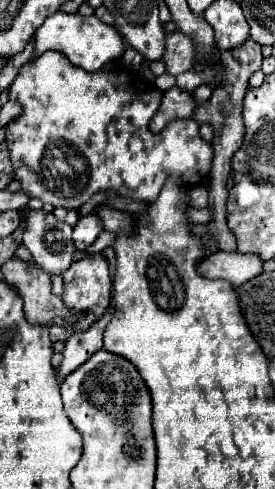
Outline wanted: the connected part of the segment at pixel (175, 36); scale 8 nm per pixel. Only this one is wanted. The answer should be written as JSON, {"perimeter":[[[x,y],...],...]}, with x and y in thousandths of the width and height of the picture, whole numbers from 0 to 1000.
{"perimeter":[[[658,63],[607,72],[607,100],[593,112],[593,125],[607,129],[607,149],[651,153],[651,149],[687,145],[709,129],[709,117],[716,117],[709,88],[687,72]]]}

